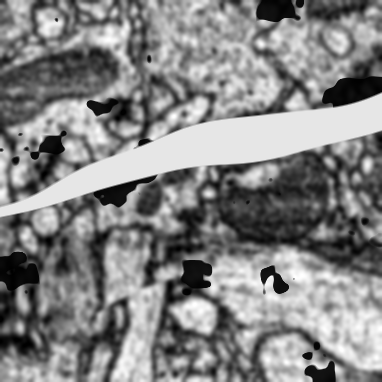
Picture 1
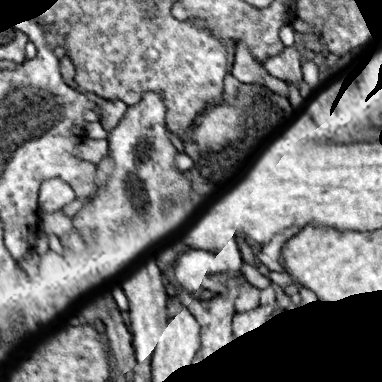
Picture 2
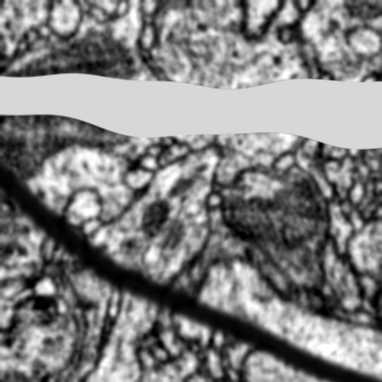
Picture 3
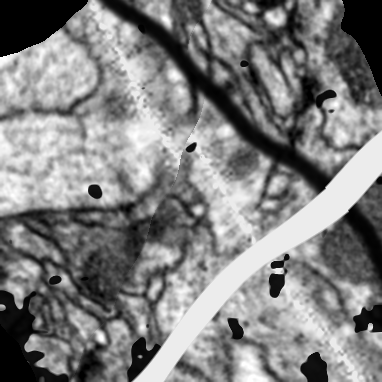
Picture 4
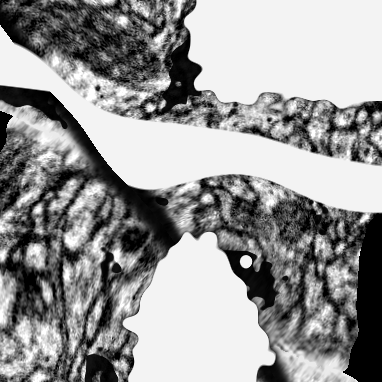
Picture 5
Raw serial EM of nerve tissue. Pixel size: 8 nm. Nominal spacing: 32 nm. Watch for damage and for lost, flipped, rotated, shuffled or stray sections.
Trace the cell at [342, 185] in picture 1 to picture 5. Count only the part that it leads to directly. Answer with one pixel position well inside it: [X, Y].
[323, 250]

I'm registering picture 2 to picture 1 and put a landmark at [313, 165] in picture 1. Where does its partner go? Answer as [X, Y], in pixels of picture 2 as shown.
[261, 93]

